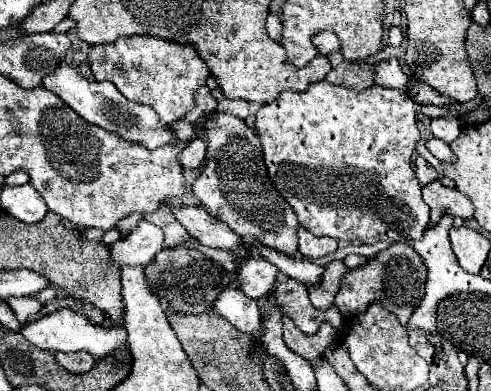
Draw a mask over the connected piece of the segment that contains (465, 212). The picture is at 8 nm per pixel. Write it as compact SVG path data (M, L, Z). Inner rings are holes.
M439 179L423 187L423 201L431 207L431 225L435 225L443 213L459 215L465 221L473 217L473 205L469 197L465 197L457 189L443 187Z

